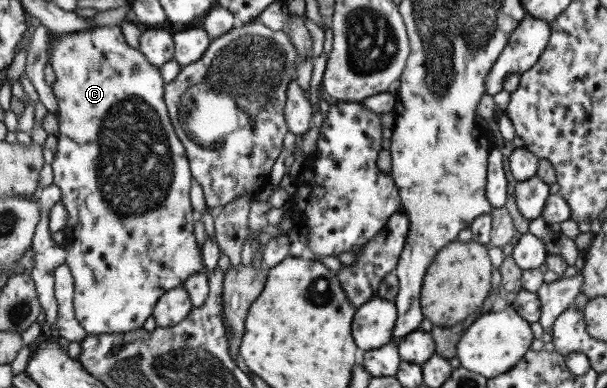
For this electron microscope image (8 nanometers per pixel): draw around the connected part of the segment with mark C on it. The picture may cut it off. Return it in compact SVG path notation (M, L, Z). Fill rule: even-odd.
M119 25L98 26L89 30L72 33L55 33L50 30L50 35L58 36L50 49L50 61L56 80L53 83L53 92L58 98L59 134L58 148L52 162L52 172L49 179L62 190L61 202L69 213L67 226L63 229L64 246L68 250L67 264L72 270L75 279L75 314L84 330L88 334L116 334L129 333L140 330L144 323L153 316L158 300L171 289L182 287L183 283L194 273L206 272L204 253L198 248L196 235L194 235L194 222L197 214L190 203L190 189L194 183L191 169L191 160L185 142L178 137L169 108L165 102L165 78L161 68L149 62L149 59L129 44L125 33Z

